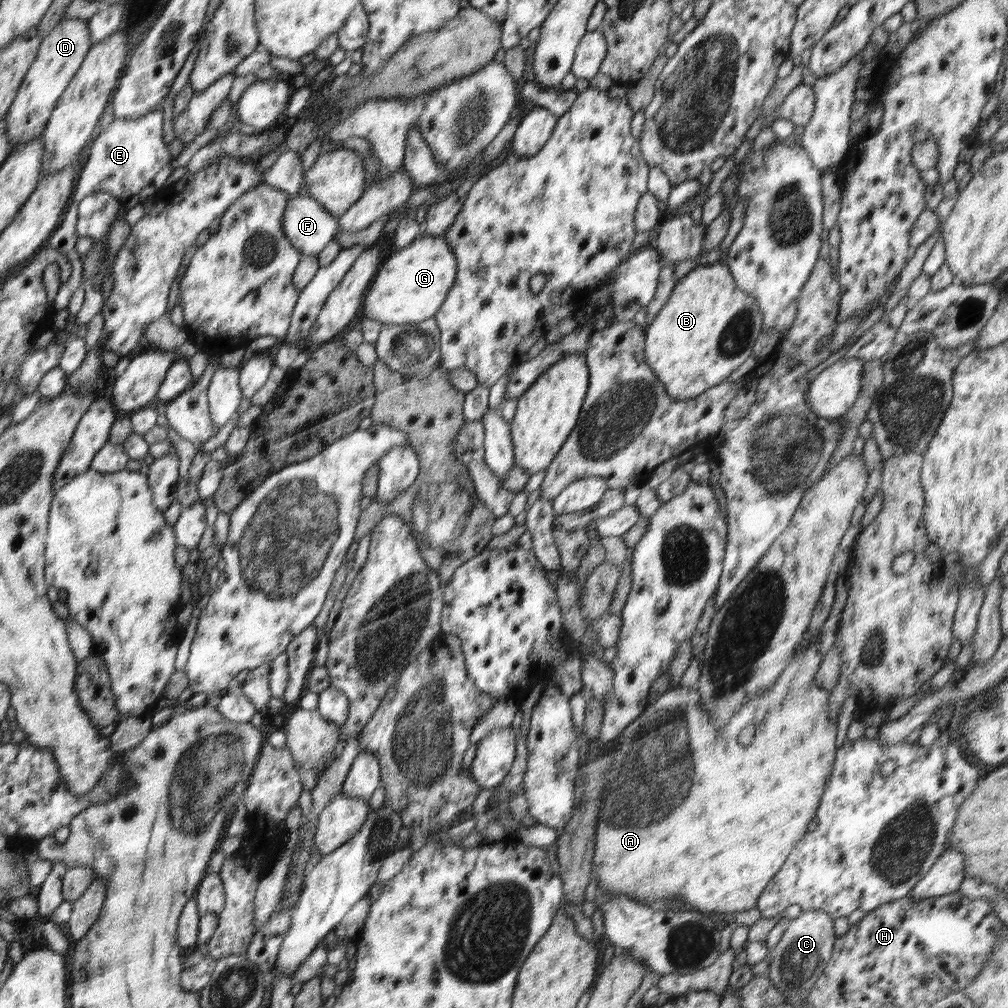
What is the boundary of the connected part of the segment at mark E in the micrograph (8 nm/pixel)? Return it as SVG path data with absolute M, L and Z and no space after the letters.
M159 104L155 110L151 110L142 117L115 118L107 128L99 131L88 148L87 167L83 168L83 174L80 175L79 183L76 184L72 203L68 207L67 214L64 215L63 222L60 223L59 230L48 239L50 248L64 253L72 265L71 278L61 283L54 298L56 310L67 308L73 292L82 285L84 257L78 254L75 249L78 237L76 228L78 226L80 202L88 195L98 191L109 192L114 198L123 202L126 198L138 194L144 186L148 186L152 182L156 172L160 172L166 166L166 162L164 162L166 158L162 154L162 150L164 150L164 144L162 144L162 111L162 105Z

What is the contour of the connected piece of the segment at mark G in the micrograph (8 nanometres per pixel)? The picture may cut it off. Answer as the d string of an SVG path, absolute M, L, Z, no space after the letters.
M423 233L417 236L406 248L391 250L389 256L378 269L367 293L365 294L360 315L372 320L379 320L382 324L420 323L433 317L444 302L448 291L452 288L456 278L457 262L450 245L438 235Z

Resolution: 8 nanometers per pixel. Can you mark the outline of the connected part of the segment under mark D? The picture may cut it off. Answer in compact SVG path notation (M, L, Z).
M82 19L61 20L42 38L42 46L39 47L35 63L31 65L26 78L23 79L22 87L6 114L11 142L9 145L12 149L14 145L27 143L42 136L52 111L58 106L60 95L70 86L71 80L75 79L92 46L88 21Z

